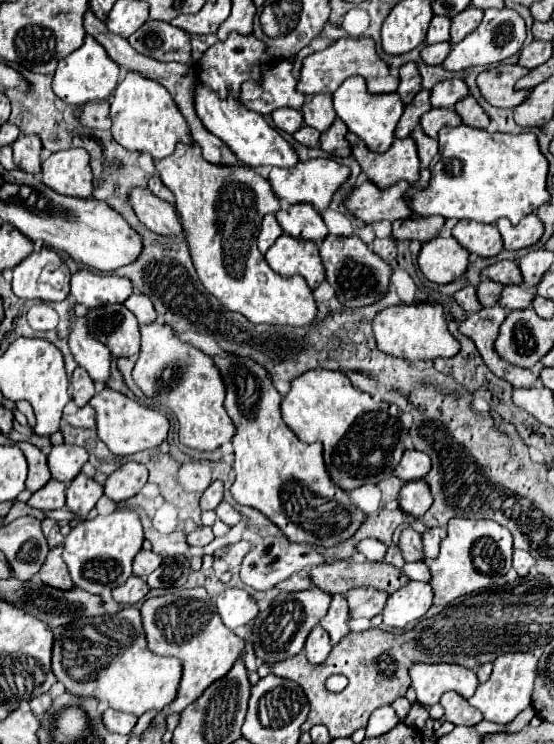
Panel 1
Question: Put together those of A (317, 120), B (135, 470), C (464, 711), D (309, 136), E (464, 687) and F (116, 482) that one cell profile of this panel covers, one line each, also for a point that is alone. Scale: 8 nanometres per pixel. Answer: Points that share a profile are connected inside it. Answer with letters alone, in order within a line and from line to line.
A
B F
C
D
E

